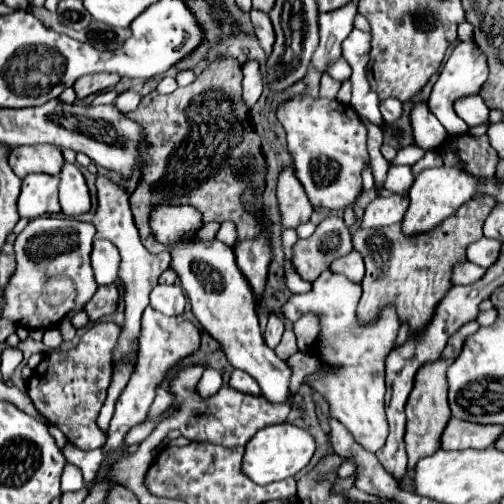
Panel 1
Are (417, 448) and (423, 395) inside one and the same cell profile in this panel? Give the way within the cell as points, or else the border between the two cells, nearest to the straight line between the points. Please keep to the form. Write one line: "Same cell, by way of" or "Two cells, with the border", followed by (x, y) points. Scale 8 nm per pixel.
Same cell, by way of (433, 424)

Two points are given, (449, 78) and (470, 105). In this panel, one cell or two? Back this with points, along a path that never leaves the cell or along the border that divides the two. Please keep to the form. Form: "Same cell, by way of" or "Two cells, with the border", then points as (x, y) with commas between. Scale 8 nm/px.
Two cells, with the border (470, 128), (456, 114), (454, 104), (462, 96), (479, 93)

